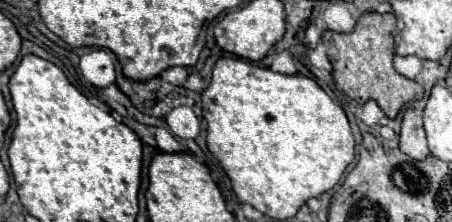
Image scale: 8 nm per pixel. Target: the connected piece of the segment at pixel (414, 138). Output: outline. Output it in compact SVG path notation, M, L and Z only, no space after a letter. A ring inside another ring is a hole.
M408 108L400 126L400 150L414 160L424 160L430 150L426 144L426 134L422 128L422 112Z

